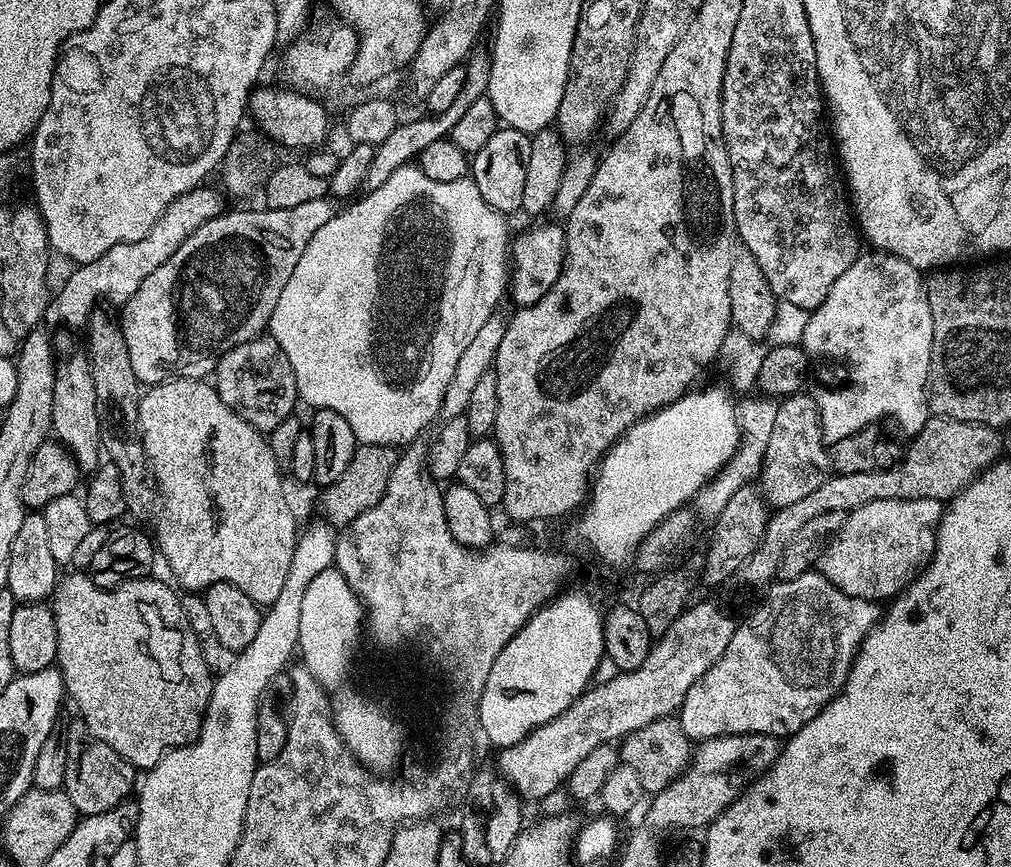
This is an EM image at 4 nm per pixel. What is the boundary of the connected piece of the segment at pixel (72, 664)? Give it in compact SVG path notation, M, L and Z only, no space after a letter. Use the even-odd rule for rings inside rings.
M83 571L69 573L57 579L56 590L50 597L58 630L56 664L64 679L67 699L76 703L79 719L95 739L118 750L137 770L153 768L167 752L191 744L200 735L212 697L213 669L204 661L175 587L167 588L157 578L145 578L127 580L116 588L100 588Z

